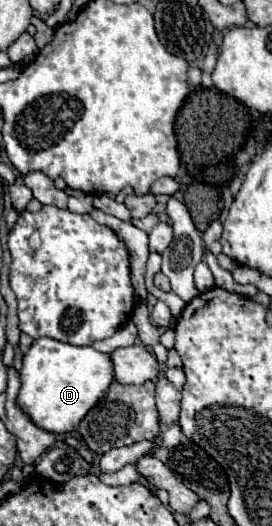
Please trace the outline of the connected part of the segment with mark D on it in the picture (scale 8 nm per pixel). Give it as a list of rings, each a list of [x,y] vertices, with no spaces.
[[[50,337],[36,339],[22,361],[22,389],[18,405],[30,415],[30,419],[50,433],[70,433],[78,427],[82,417],[106,395],[114,379],[114,365],[108,353],[94,347],[78,347]]]

